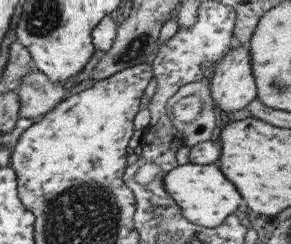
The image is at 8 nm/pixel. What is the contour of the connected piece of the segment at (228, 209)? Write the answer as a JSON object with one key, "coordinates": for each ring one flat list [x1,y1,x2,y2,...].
{"coordinates":[[188,162,170,170,162,176,162,186,166,194,174,199,184,219,194,225,205,228,219,227,242,201,234,185,214,165,192,165]]}

